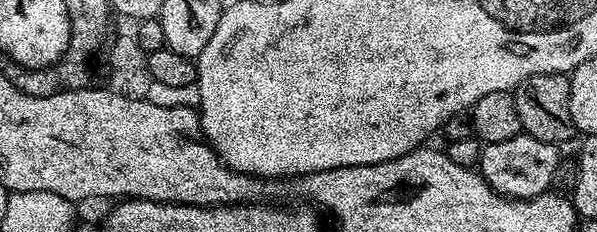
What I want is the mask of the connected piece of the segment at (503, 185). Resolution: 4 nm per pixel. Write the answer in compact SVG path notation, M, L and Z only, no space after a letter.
M521 133L510 137L510 141L483 144L478 171L499 195L510 199L533 199L553 186L556 171L562 164L560 151L557 144L538 141L533 135Z

